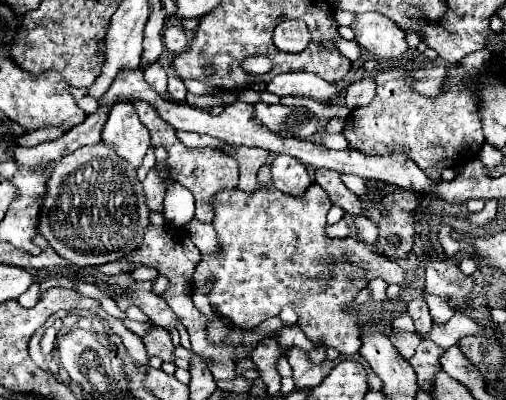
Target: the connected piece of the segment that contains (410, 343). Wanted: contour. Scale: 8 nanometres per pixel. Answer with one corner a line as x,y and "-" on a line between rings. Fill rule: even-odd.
406,331
406,335
392,335
390,337
392,339
392,343
396,345
396,349
399,349
400,355
404,355
404,359
410,359
412,355
414,355
414,351
416,351
416,347
420,345
420,337
418,337
418,333
408,333

